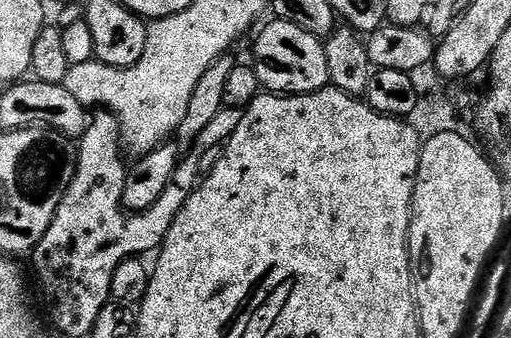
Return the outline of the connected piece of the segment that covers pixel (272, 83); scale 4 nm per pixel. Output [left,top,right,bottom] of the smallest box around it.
[253,18,331,94]

